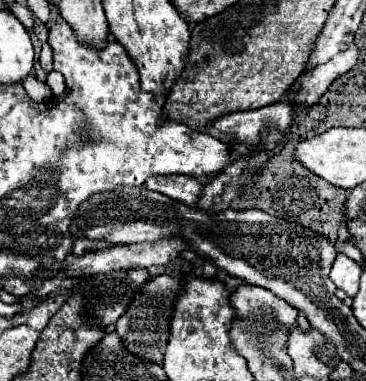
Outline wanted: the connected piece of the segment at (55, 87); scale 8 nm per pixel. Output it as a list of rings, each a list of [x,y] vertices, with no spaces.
[[[50,71],[48,75],[46,75],[46,85],[52,89],[52,93],[54,95],[60,95],[60,93],[64,93],[64,79],[62,79],[62,75],[60,73],[56,73],[56,71]]]

